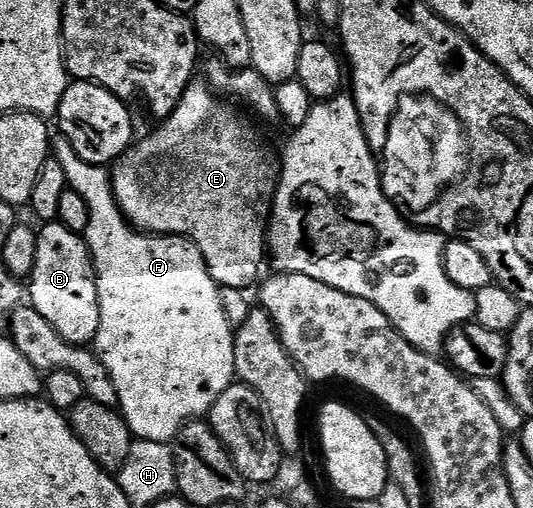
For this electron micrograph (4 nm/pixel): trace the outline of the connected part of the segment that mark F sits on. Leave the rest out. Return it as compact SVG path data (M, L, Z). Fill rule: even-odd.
M56 132L51 135L50 150L58 160L58 164L62 164L62 172L66 172L68 189L78 192L78 196L82 196L82 200L86 200L86 208L90 208L90 224L82 237L88 244L88 250L92 253L92 266L96 270L96 283L98 284L100 319L98 320L98 332L94 339L94 350L100 363L106 368L106 372L110 372L110 380L114 380L118 409L124 415L126 424L132 429L132 433L137 439L171 443L185 422L203 419L211 411L218 396L222 396L222 392L226 392L226 388L233 386L236 378L234 330L229 326L226 316L222 312L221 287L217 286L216 281L210 276L210 272L206 268L206 260L202 260L202 252L198 252L198 248L193 242L175 236L153 236L133 229L128 219L120 211L120 205L116 203L116 195L112 193L112 179L109 171L105 167L95 166L82 160L82 156L78 156L78 152L74 152L70 140L66 140L64 134Z

